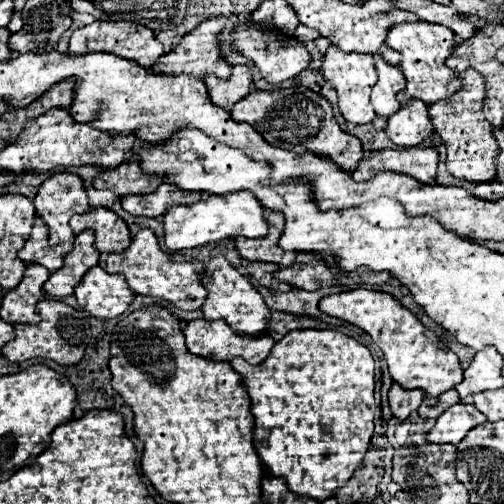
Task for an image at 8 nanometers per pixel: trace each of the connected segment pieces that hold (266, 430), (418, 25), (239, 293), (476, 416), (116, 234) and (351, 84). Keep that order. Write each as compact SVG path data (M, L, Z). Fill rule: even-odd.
M293 330L273 346L265 362L251 366L241 358L233 358L231 366L241 374L241 382L249 392L251 412L257 420L255 448L267 472L285 478L289 490L299 496L311 496L317 502L331 498L353 476L373 436L375 362L371 352L337 330Z
M403 22L389 30L387 44L401 52L401 70L407 78L407 88L399 92L397 100L401 104L409 104L409 100L423 100L425 104L435 104L443 98L453 96L461 90L459 76L445 66L445 60L453 54L453 48L457 46L457 40L453 36L453 30L441 26L441 24L429 24L429 22Z
M225 256L211 258L203 274L203 286L207 288L207 300L201 308L205 320L225 320L231 330L241 336L257 336L267 332L267 324L271 318L269 306L263 302L263 296L251 286L251 282L227 262Z
M455 404L437 418L435 428L427 434L431 444L459 444L469 430L483 424L487 418L471 404Z
M95 208L85 214L77 214L69 224L75 236L83 230L93 230L95 248L101 254L121 254L131 244L131 232L127 224L109 208Z
M331 46L325 54L321 72L323 72L325 80L333 84L333 88L337 92L337 98L339 98L339 102L337 102L339 112L343 114L343 118L347 122L353 122L353 124L361 126L361 124L371 124L375 120L375 110L373 110L371 100L369 100L371 88L377 82L377 70L375 70L375 64L373 64L373 56L355 54L355 52L345 54L337 46Z

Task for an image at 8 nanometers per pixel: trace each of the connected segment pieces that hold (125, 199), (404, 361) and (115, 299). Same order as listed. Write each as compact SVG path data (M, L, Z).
M161 184L151 194L125 194L121 196L121 206L133 216L159 218L173 204L193 204L197 202L197 192L183 192L169 184Z
M357 288L323 298L319 302L319 310L365 330L373 338L373 342L383 350L391 378L405 390L419 388L425 394L437 398L439 394L455 388L463 380L463 370L459 366L457 354L451 352L391 294Z
M95 266L75 288L75 298L93 318L111 320L129 308L133 302L133 290L125 284L125 276L109 274L101 266Z

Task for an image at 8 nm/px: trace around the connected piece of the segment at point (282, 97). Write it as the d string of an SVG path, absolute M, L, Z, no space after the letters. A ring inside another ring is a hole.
M303 86L277 88L271 92L253 90L249 96L253 98L245 98L233 106L231 116L237 122L249 122L271 146L293 150L299 154L307 150L313 152L315 156L325 156L345 172L353 172L357 168L359 160L363 158L361 142L359 138L343 132L337 126L329 100L325 100L313 90L305 90ZM245 106L255 106L255 108L249 110L249 114L245 116Z

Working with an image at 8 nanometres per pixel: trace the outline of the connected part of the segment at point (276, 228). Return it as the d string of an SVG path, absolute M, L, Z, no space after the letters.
M269 212L269 232L267 236L263 238L255 238L255 240L249 240L249 238L233 238L235 242L235 248L239 250L239 254L247 260L259 260L259 262L273 262L273 264L281 264L281 266L289 266L293 264L293 258L295 258L295 252L285 252L277 246L277 238L281 236L283 232L283 218L275 224L273 222L273 216L279 216L275 212Z

